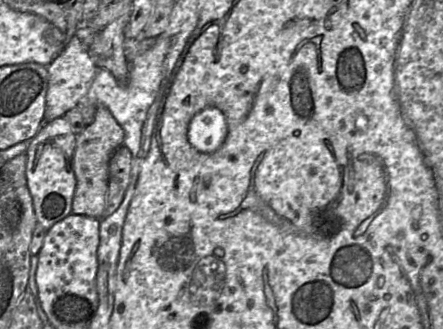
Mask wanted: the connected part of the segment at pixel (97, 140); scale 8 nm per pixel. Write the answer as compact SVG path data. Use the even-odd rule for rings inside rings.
M98 105L95 120L76 136L73 171L76 190L72 201L72 214L101 219L108 193L109 161L116 149L124 144L125 131L109 109Z

